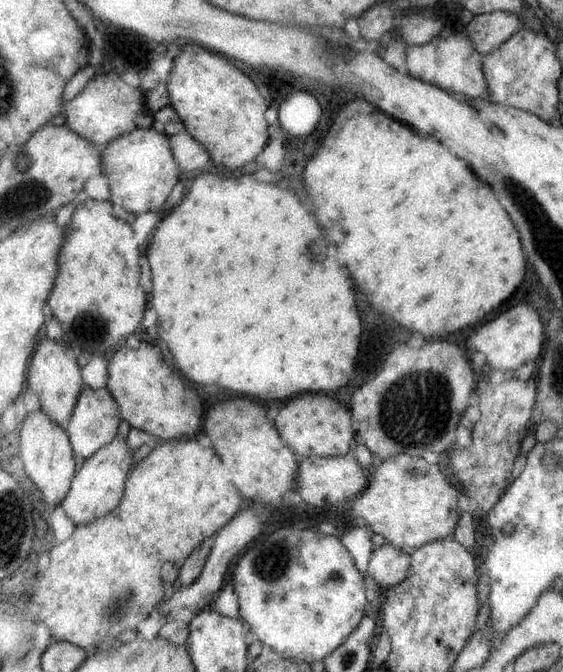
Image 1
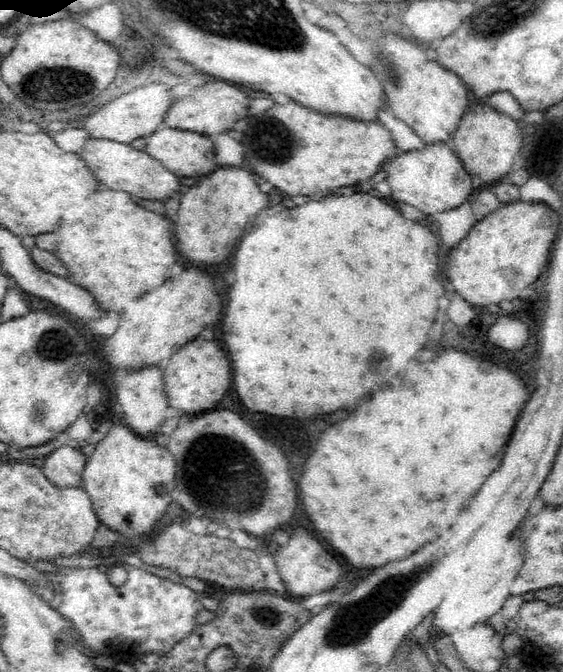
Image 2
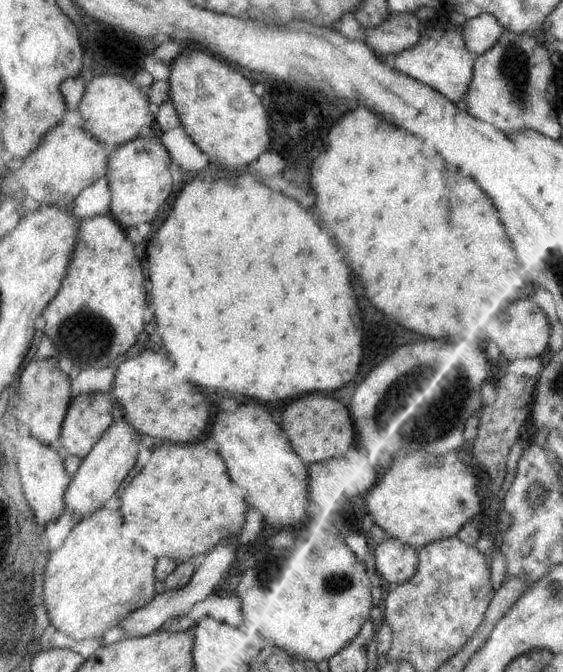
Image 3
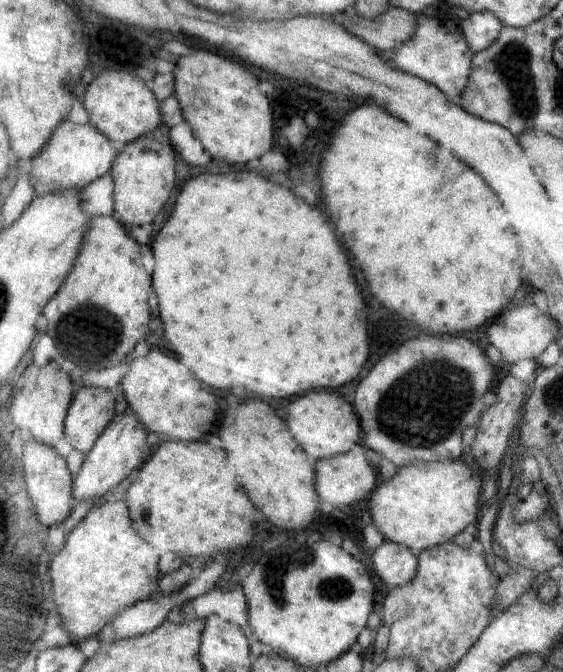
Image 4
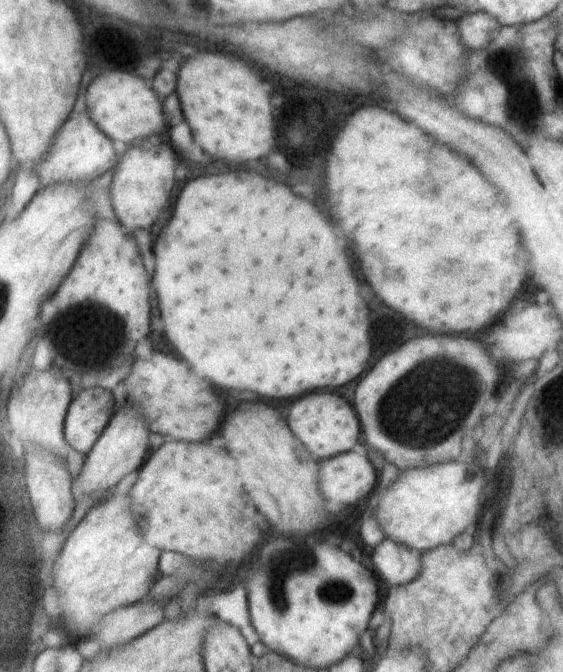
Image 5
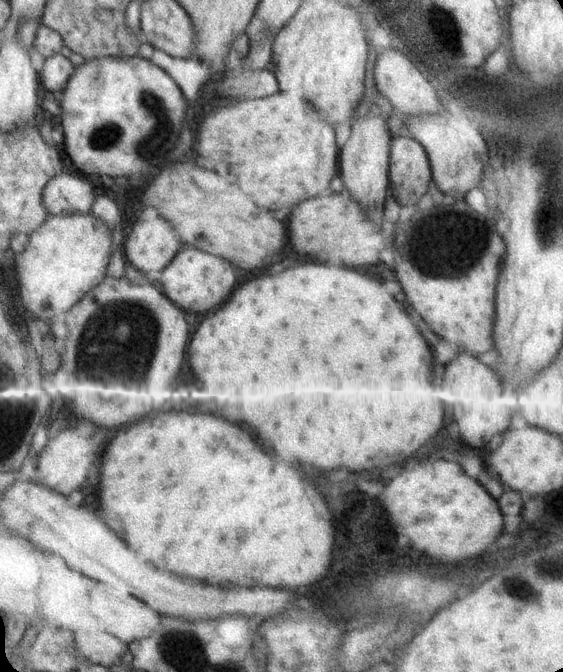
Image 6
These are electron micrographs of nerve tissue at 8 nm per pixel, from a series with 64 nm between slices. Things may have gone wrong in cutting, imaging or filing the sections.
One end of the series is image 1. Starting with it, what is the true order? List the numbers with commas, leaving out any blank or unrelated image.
1, 2, 3, 4, 5, 6

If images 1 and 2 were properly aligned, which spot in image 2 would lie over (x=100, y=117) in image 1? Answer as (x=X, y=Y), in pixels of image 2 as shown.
(x=477, y=133)

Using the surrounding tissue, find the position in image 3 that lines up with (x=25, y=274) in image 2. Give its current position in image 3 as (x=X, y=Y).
(x=196, y=594)

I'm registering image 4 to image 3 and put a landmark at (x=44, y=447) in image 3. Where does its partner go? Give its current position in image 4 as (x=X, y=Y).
(x=47, y=443)

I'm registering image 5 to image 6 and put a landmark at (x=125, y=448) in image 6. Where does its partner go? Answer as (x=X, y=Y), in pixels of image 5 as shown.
(x=476, y=316)

